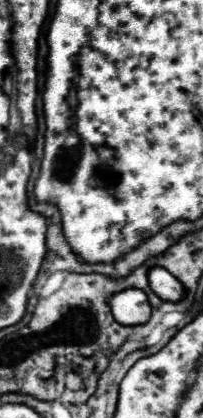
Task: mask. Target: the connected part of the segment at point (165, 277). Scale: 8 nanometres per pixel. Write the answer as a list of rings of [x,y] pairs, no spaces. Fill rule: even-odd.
[[[155,267],[151,273],[149,273],[149,283],[151,283],[151,289],[163,299],[163,301],[171,301],[171,303],[177,303],[185,297],[185,287],[179,279],[175,279],[167,269],[161,269],[161,267]]]

